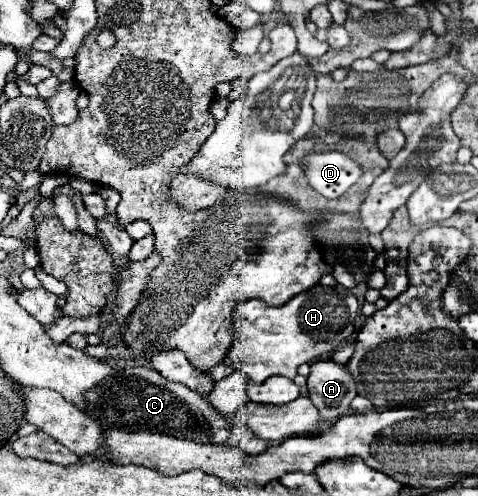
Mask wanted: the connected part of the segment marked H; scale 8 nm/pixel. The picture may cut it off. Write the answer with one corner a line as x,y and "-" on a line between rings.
320,284
294,296
282,306
268,306
262,300
240,302
234,316
234,330
238,336
230,348
234,368
242,370
244,376
252,378
256,384
276,374
294,378
300,364
328,358
340,344
352,338
356,314
358,302
348,290
334,286
330,294
330,290

